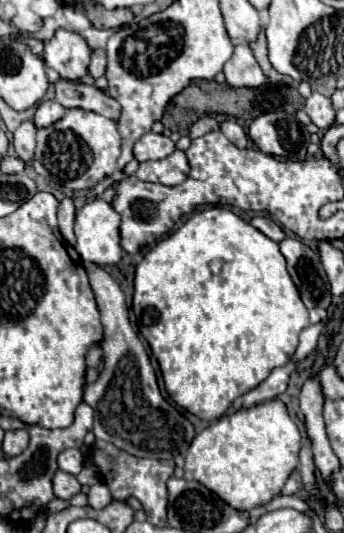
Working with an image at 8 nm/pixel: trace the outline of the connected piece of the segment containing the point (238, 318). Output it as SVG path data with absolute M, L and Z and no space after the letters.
M211 207L205 211L195 213L181 229L177 229L173 235L169 235L167 239L161 239L145 257L143 261L137 265L135 271L135 295L133 295L133 311L137 315L137 325L141 335L147 339L151 353L157 357L159 367L161 367L161 375L165 381L165 391L167 395L185 411L193 413L195 417L203 419L203 421L215 421L219 419L229 407L231 403L245 395L247 391L255 389L263 379L267 379L267 375L275 369L275 367L283 367L291 361L297 343L299 343L299 333L309 325L309 313L299 297L299 291L295 287L295 283L291 281L287 269L285 269L285 257L279 251L279 245L275 241L271 241L269 237L265 237L261 231L257 231L255 227L251 227L249 223L245 223L241 217L237 217L235 213L221 209L221 207Z

